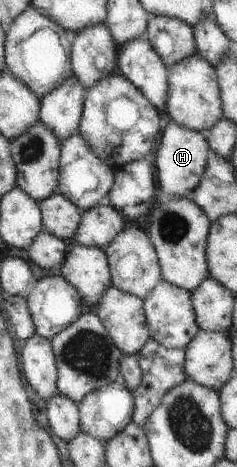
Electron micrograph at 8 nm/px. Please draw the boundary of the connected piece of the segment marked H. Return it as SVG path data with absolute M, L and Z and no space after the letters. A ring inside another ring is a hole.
M170 119L168 126L163 126L160 134L159 147L157 147L157 181L163 193L163 197L187 196L200 184L204 176L206 165L208 164L208 151L210 150L208 141L204 133L196 132L177 125Z

